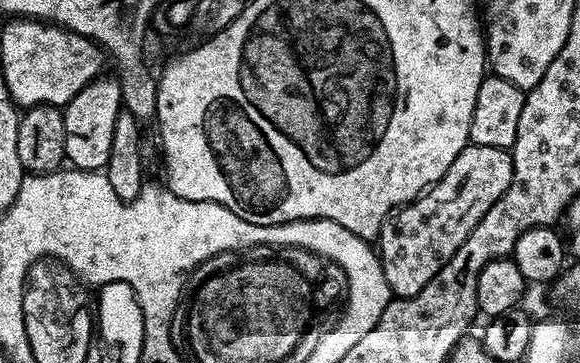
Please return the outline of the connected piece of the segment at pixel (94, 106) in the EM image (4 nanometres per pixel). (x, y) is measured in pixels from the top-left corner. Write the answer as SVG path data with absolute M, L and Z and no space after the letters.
M108 74L90 82L62 111L66 122L66 160L73 169L82 172L99 172L107 169L110 158L110 144L114 142L114 122L122 111L123 96L119 82Z

